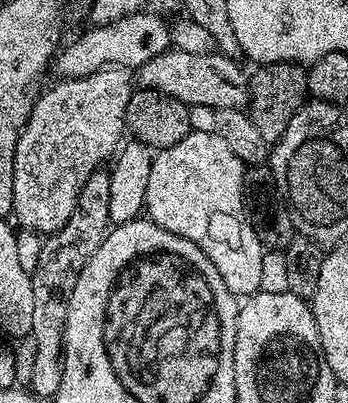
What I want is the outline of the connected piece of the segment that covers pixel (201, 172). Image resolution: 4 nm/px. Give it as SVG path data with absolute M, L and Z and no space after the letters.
M192 130L178 145L155 152L144 203L147 218L178 237L194 241L214 261L214 269L222 273L222 281L237 297L261 290L266 256L244 206L245 170L244 162L234 157L222 136L211 130Z

